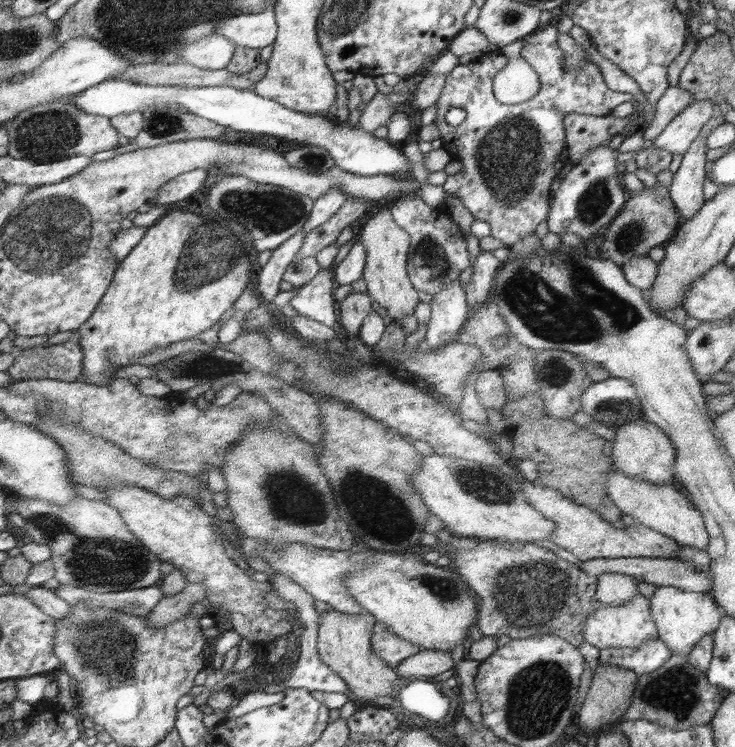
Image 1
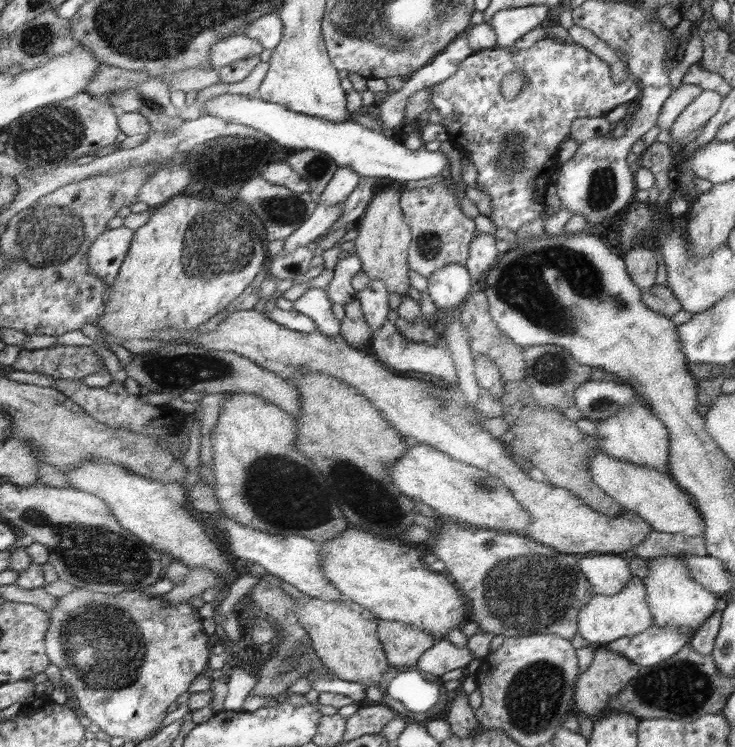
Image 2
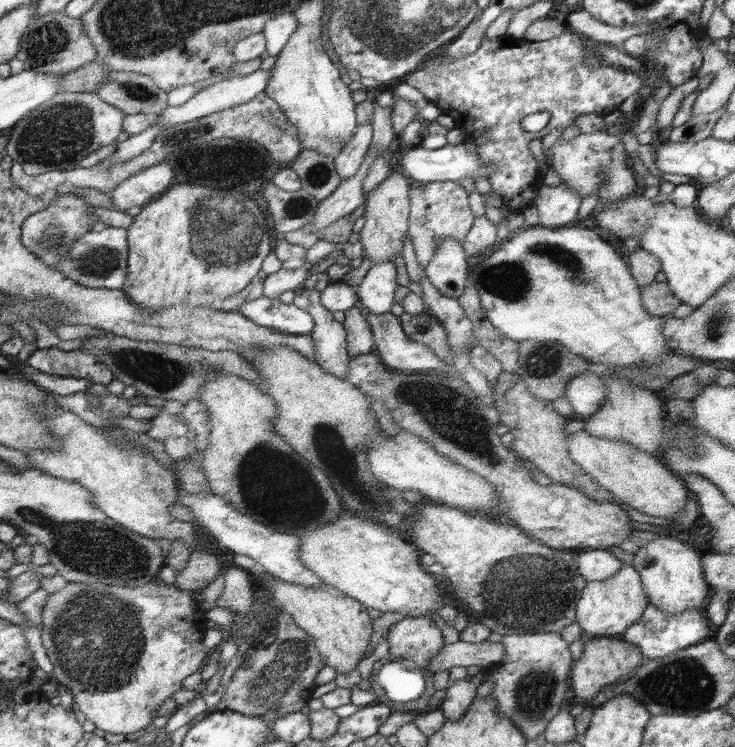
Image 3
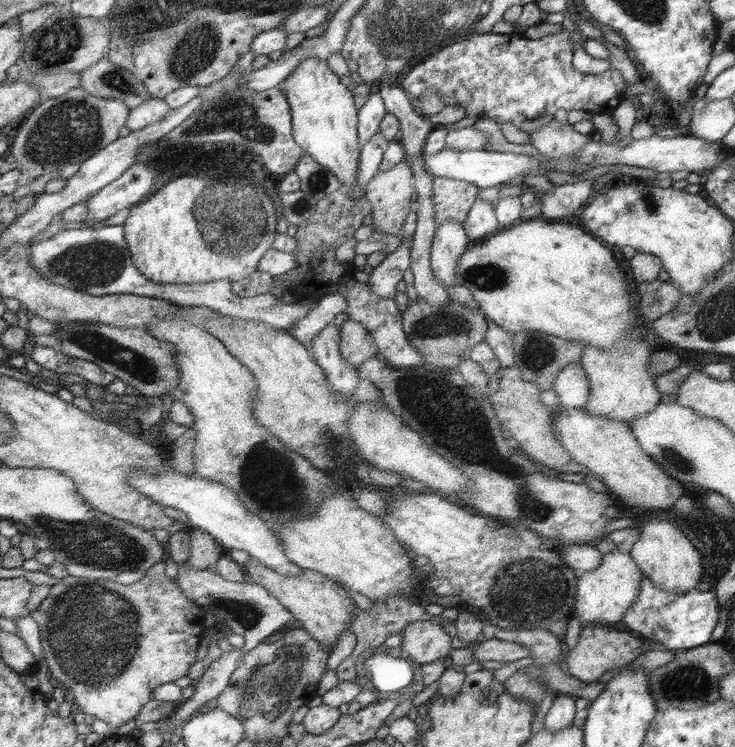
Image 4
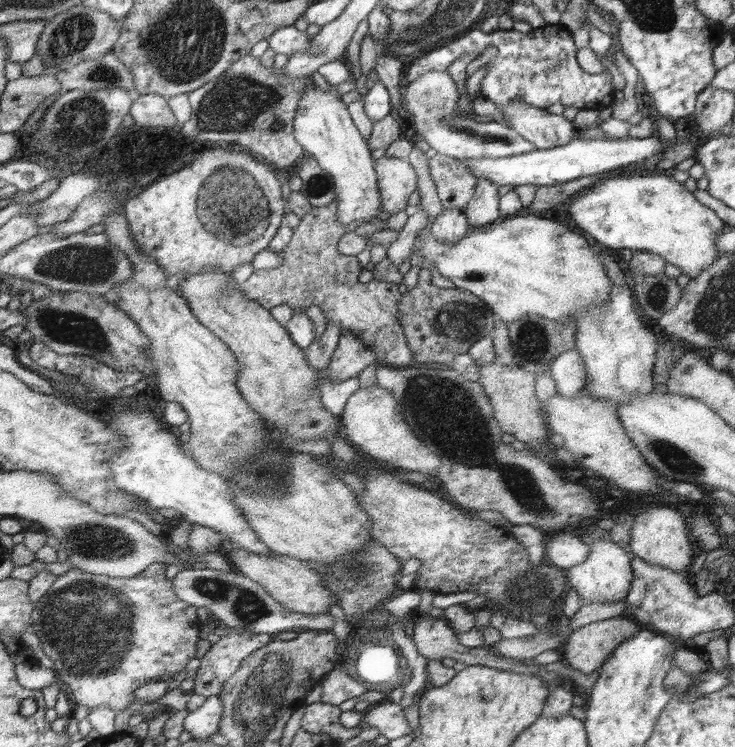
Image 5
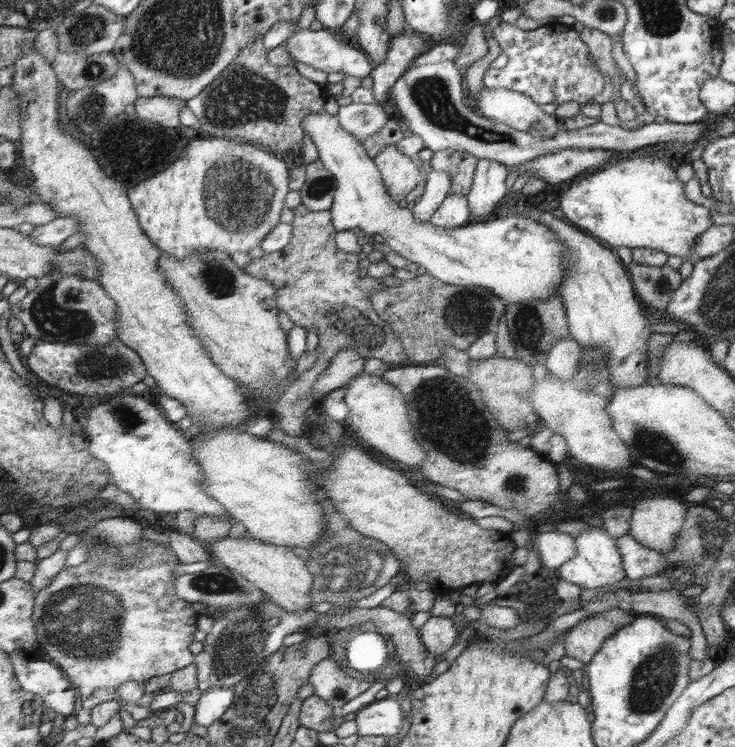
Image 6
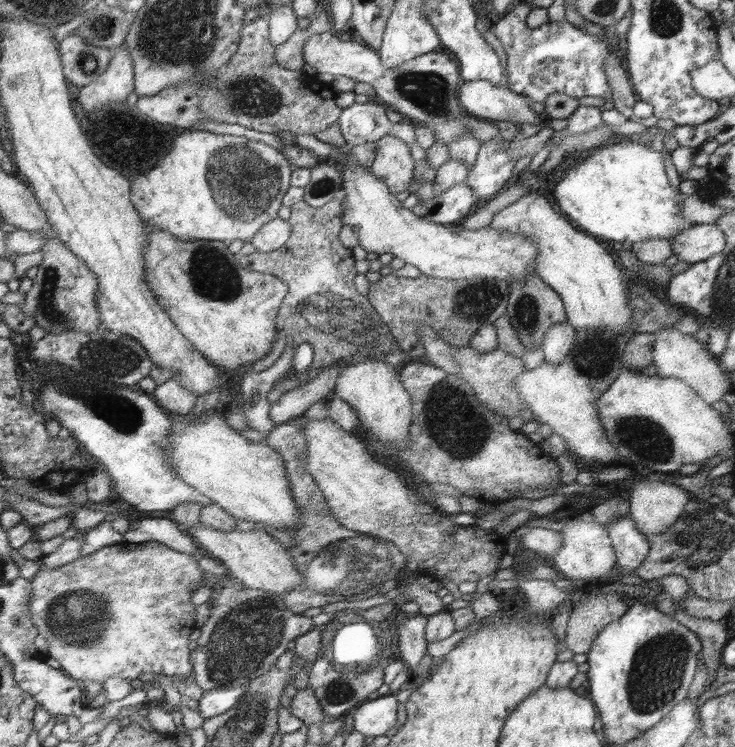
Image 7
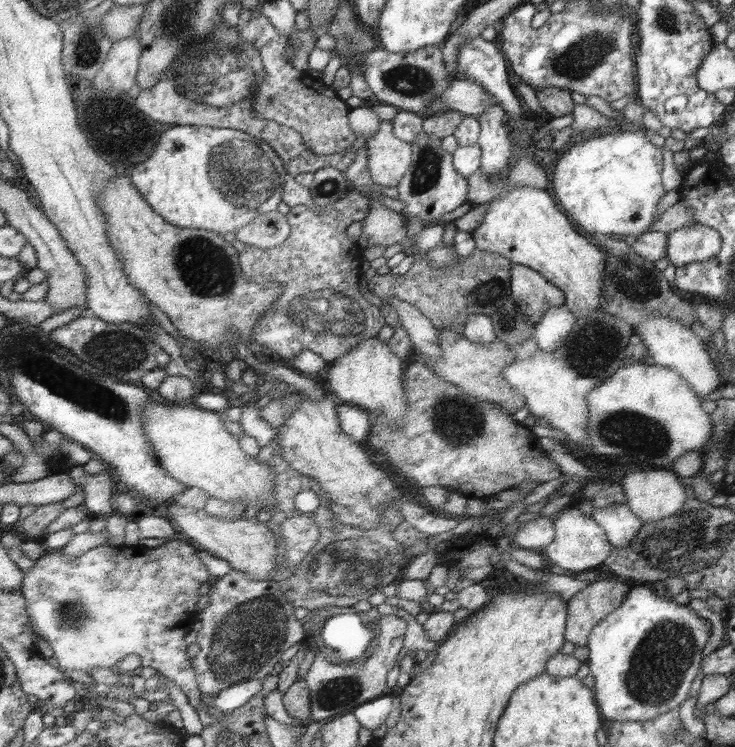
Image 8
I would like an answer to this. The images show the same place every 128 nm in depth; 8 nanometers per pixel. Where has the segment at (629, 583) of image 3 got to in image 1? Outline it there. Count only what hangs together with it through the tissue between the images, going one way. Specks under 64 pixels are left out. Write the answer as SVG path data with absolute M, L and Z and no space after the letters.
M640 593L628 605L620 607L600 606L599 610L594 611L592 615L588 615L583 630L584 640L599 651L610 647L638 649L638 647L646 645L648 641L658 638L658 634L658 627L651 615L651 600Z

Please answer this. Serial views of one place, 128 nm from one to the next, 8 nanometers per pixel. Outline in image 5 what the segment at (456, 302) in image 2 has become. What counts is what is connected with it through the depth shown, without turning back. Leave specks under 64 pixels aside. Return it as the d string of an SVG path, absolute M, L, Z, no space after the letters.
M460 209L444 210L431 224L431 236L436 240L454 244L467 236L471 228L465 212Z

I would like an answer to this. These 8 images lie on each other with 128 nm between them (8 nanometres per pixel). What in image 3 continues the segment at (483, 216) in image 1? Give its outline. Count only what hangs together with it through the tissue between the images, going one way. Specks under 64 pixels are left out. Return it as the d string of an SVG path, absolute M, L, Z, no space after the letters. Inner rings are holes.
M565 31L556 38L544 42L530 42L529 40L514 39L507 35L499 38L484 38L479 49L474 54L464 58L434 58L422 70L417 70L408 78L406 84L413 86L424 94L429 102L440 108L443 114L448 114L454 119L455 130L461 130L465 135L472 135L478 130L486 131L486 140L482 140L477 147L478 159L482 163L494 163L498 165L496 172L490 174L492 193L498 193L502 197L503 204L512 212L520 212L532 204L532 198L536 195L538 187L542 185L538 178L538 162L536 156L530 152L530 140L538 138L545 132L556 128L566 129L574 125L578 116L583 114L597 114L606 116L614 110L619 110L620 104L634 96L642 80L636 76L636 72L619 69L606 64L606 68L588 68L584 64L584 48L582 48L581 36L577 32ZM536 112L550 112L550 122L546 131L539 135L536 132L526 132L520 126L523 118L536 114Z

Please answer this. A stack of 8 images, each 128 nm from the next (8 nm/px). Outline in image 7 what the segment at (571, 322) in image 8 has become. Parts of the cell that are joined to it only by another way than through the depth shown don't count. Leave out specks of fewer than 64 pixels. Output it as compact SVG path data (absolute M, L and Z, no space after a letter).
M559 322L549 328L540 346L545 354L545 362L560 364L576 345L576 335L577 331L567 322Z

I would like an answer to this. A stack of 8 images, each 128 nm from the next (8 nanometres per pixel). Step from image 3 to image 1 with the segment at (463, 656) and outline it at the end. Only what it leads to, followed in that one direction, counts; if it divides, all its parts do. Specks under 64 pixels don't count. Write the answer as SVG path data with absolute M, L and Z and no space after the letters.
M421 650L406 657L406 660L396 670L400 671L401 678L426 681L428 677L434 678L454 668L454 662L450 655L450 651Z

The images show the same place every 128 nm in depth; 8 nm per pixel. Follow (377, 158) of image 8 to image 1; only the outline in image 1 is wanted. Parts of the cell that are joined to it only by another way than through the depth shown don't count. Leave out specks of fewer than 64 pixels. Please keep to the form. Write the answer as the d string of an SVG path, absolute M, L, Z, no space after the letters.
M383 206L379 212L372 216L362 228L358 236L362 240L367 252L366 265L362 278L366 281L367 294L377 302L380 308L388 310L392 323L403 324L404 317L412 314L418 300L415 285L408 280L406 264L410 252L410 237L407 231L392 218L390 208Z

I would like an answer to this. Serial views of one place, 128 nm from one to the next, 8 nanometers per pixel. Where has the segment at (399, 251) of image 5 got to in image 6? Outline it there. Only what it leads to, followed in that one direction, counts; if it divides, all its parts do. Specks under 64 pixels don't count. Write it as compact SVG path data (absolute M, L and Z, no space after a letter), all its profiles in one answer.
M432 171L427 176L424 194L420 196L420 202L413 208L413 214L418 222L429 222L436 213L440 204L448 197L450 190L450 175L444 172Z

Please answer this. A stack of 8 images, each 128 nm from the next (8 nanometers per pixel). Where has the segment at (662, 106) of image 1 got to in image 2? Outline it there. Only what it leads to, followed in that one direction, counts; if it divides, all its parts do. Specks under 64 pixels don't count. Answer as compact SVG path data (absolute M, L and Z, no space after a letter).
M681 84L676 90L671 92L671 96L667 98L666 104L659 114L659 121L656 127L660 131L668 130L682 114L682 111L703 91L702 87L694 84Z

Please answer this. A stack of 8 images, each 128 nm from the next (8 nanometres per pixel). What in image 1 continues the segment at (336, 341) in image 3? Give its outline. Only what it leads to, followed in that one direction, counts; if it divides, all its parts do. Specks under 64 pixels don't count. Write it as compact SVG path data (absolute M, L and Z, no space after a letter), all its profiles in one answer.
M321 269L310 283L298 288L289 304L300 316L307 316L332 327L336 324L335 289L333 272Z

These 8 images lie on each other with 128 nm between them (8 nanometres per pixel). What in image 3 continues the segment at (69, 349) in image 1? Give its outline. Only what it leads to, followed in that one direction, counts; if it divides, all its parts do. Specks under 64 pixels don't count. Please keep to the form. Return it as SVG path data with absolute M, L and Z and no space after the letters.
M58 347L36 349L26 360L30 368L40 372L66 377L85 378L92 383L107 385L115 375L90 351L64 351Z

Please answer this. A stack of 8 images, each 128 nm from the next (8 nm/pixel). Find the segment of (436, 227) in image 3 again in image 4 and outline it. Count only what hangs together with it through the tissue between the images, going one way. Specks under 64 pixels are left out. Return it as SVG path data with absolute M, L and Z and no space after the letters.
M434 177L433 184L435 226L447 220L464 224L477 200L478 187L465 181L442 177Z

